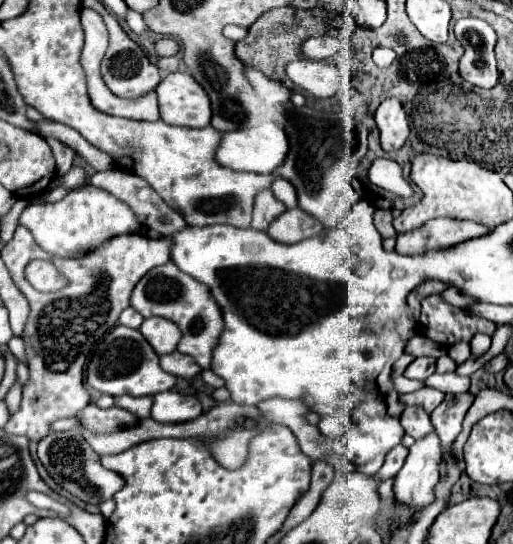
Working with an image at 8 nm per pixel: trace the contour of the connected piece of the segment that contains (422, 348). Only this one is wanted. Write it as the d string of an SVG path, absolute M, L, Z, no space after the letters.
M416 334L414 338L408 340L406 352L414 354L414 356L424 356L424 354L426 354L426 356L432 356L432 358L440 358L440 356L444 356L448 350L446 350L446 346L434 344L430 338L426 338L426 336L422 336L422 334Z

